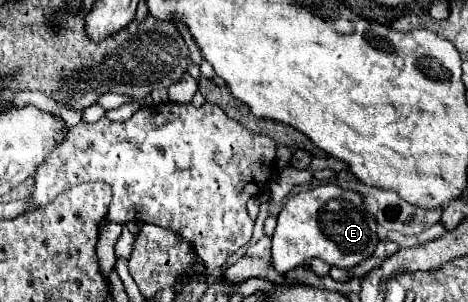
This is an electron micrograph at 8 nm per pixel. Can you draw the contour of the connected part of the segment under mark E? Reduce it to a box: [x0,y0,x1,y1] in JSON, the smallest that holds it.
[271,185,379,273]

